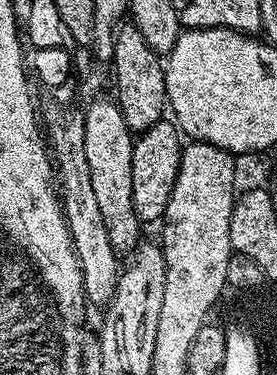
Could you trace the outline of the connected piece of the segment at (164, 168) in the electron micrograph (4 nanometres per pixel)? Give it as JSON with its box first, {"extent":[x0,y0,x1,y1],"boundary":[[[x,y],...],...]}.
{"extent":[132,117,183,224],"boundary":[[[166,117],[135,138],[132,149],[132,205],[134,214],[143,224],[157,224],[165,215],[168,197],[172,197],[172,185],[178,176],[183,146],[179,128]]]}

